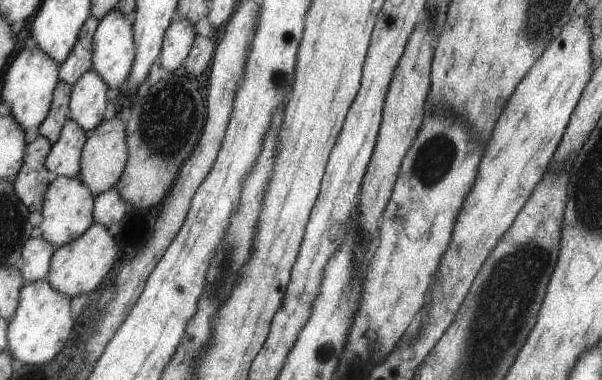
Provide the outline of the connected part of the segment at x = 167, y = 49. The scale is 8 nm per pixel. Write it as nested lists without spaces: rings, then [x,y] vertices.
[[[181,17],[170,25],[161,54],[161,65],[168,73],[173,73],[189,57],[195,38],[193,22],[187,18]]]

